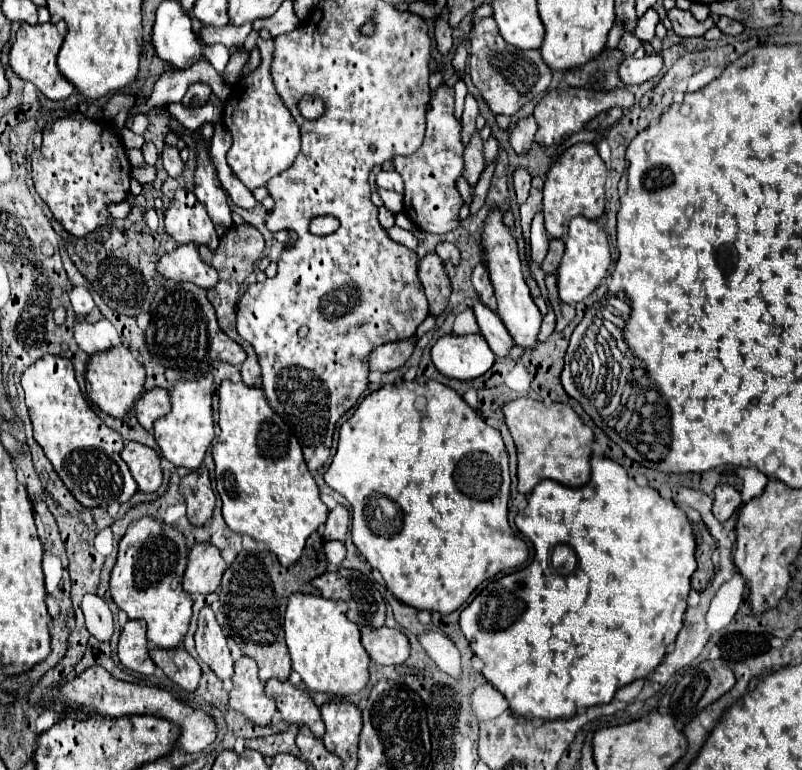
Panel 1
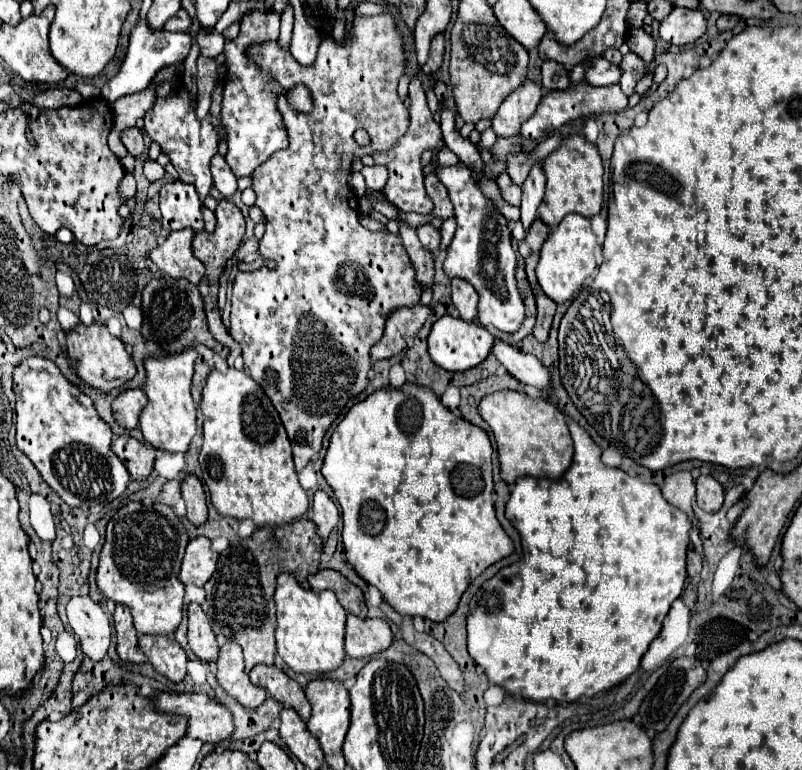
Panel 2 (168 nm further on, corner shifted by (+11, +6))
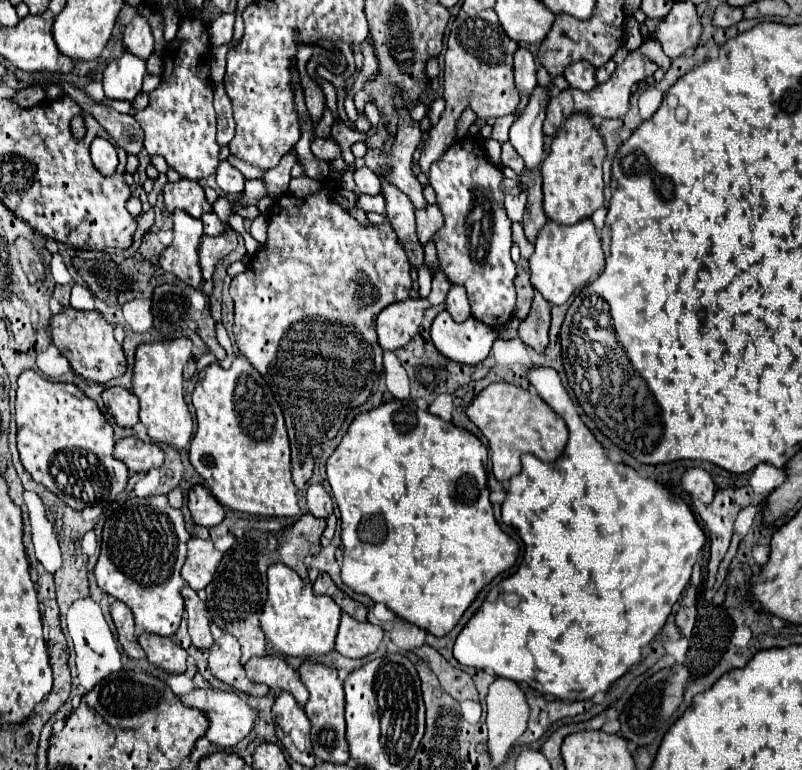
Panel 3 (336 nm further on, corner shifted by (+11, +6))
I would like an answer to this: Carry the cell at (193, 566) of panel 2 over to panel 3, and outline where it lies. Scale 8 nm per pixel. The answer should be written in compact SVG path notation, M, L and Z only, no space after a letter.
M192 536L188 540L188 556L182 568L182 578L194 590L204 590L212 580L218 564L222 560L222 552L210 540L202 540Z

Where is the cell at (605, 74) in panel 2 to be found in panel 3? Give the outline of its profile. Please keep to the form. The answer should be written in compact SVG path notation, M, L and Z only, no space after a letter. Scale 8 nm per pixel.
M584 60L568 66L564 76L572 88L578 88L584 92L592 90L598 84L596 82L596 66L592 66L590 62L584 62Z

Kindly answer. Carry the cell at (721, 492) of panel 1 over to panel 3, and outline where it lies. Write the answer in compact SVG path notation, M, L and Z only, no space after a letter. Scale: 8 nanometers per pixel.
M690 468L684 472L682 476L682 486L688 494L692 494L694 498L702 500L704 504L710 504L714 500L716 494L716 484L712 482L710 474L702 468Z

